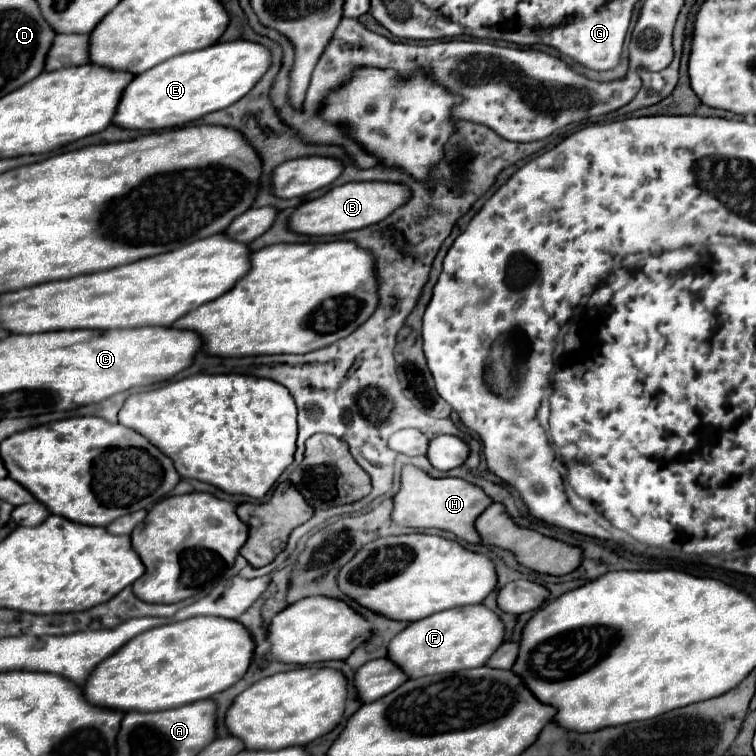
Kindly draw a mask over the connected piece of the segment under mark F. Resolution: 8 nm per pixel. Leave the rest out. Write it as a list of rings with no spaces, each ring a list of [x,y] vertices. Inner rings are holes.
[[[482,604],[460,606],[408,624],[390,640],[386,658],[390,658],[390,662],[394,662],[410,680],[414,680],[432,674],[484,666],[484,662],[490,658],[490,652],[494,652],[502,640],[504,624],[492,610]]]

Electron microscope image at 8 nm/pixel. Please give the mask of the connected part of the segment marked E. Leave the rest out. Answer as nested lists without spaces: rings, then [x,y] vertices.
[[[218,42],[204,50],[170,58],[132,78],[124,88],[112,122],[130,130],[166,130],[190,124],[210,112],[228,108],[246,96],[270,68],[270,50],[256,42]]]

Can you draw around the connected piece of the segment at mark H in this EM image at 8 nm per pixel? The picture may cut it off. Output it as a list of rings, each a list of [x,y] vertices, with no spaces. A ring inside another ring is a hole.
[[[414,466],[402,468],[400,490],[392,500],[394,500],[394,510],[392,510],[394,524],[412,526],[412,528],[448,530],[456,534],[460,540],[466,540],[468,544],[480,542],[480,536],[474,528],[474,520],[492,504],[492,500],[478,486],[462,478],[432,478]]]

